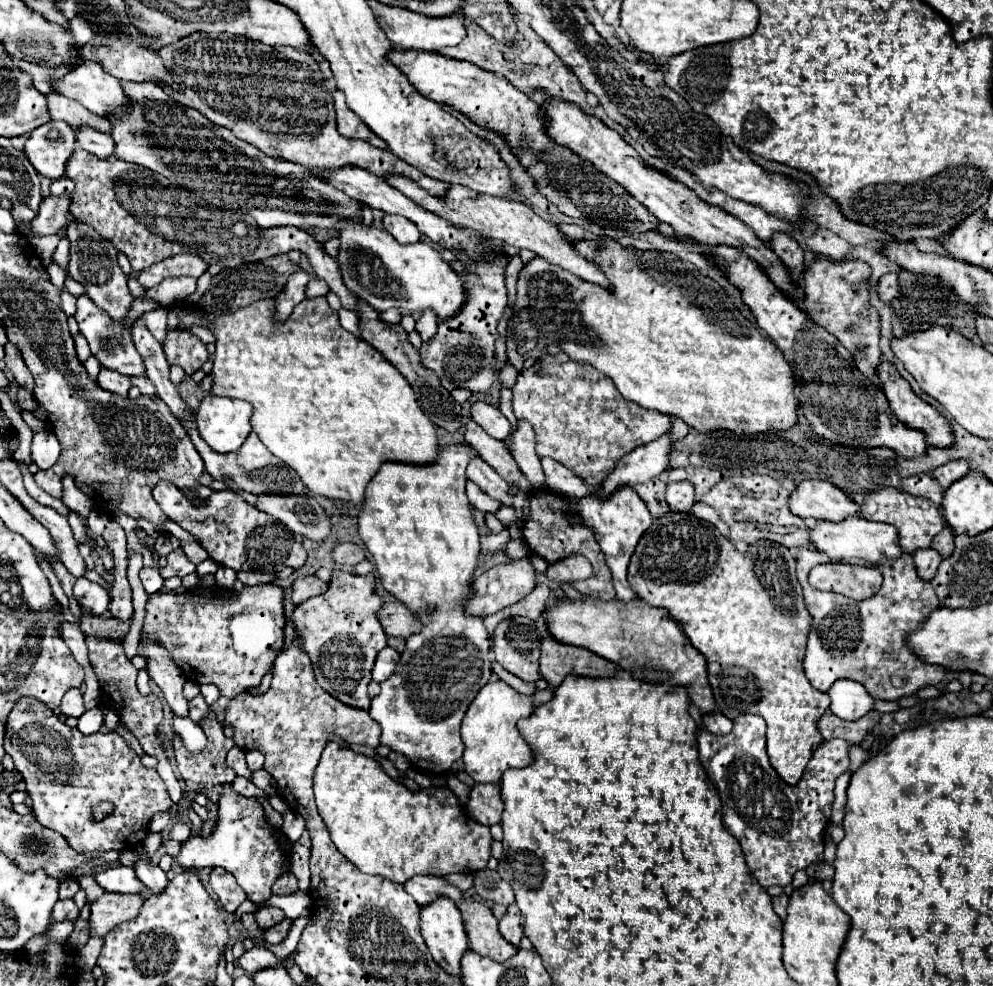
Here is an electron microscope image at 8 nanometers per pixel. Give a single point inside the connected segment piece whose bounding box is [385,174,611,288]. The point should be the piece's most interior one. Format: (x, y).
(515, 223)

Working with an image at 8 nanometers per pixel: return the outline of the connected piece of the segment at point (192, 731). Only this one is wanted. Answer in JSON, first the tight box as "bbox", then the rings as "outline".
{"bbox":[173,716,207,754],"outline":[[[177,716],[173,718],[173,726],[175,726],[175,732],[181,736],[183,746],[187,748],[189,754],[201,754],[205,750],[207,736],[201,726],[193,724],[189,718],[177,718]]]}

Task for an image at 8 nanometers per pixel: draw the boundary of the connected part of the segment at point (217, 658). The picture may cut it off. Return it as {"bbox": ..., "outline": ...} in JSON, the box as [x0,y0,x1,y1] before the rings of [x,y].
{"bbox":[141,584,283,698],"outline":[[[273,584],[245,586],[243,592],[227,592],[225,588],[197,586],[183,594],[153,594],[147,600],[147,616],[141,634],[155,638],[185,672],[187,680],[197,684],[215,684],[223,696],[235,698],[241,692],[259,686],[261,678],[271,670],[273,660],[283,648],[283,590]]]}

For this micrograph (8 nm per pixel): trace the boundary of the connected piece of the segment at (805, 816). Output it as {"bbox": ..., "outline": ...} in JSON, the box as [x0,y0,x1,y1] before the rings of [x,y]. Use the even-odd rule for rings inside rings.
{"bbox":[699,714,851,886],"outline":[[[745,714],[733,722],[733,732],[715,736],[699,730],[699,758],[711,776],[723,804],[723,824],[735,834],[743,846],[743,854],[753,878],[763,886],[787,886],[797,870],[823,862],[823,828],[831,818],[833,790],[839,774],[849,770],[847,750],[851,744],[845,740],[821,742],[809,760],[799,784],[791,786],[781,780],[769,764],[765,752],[765,720],[761,716]],[[705,756],[713,756],[709,766]]]}

